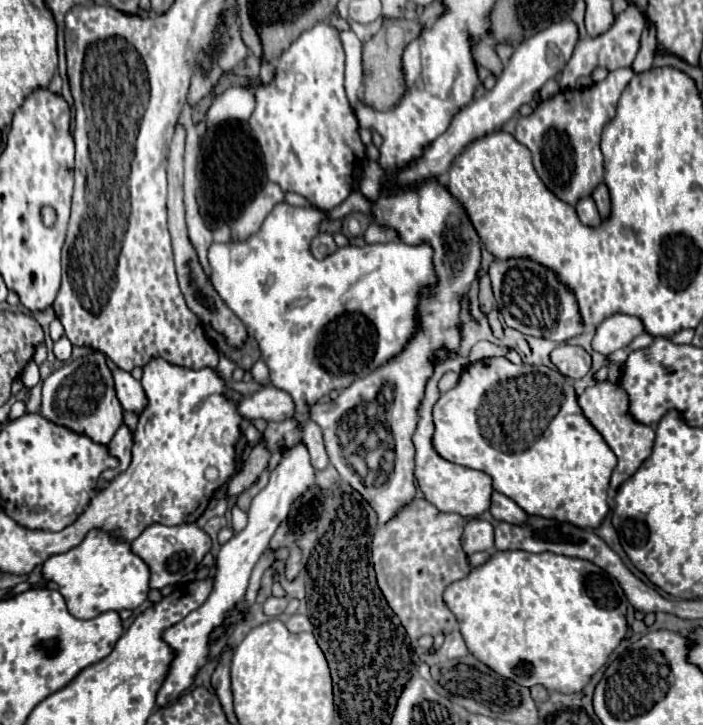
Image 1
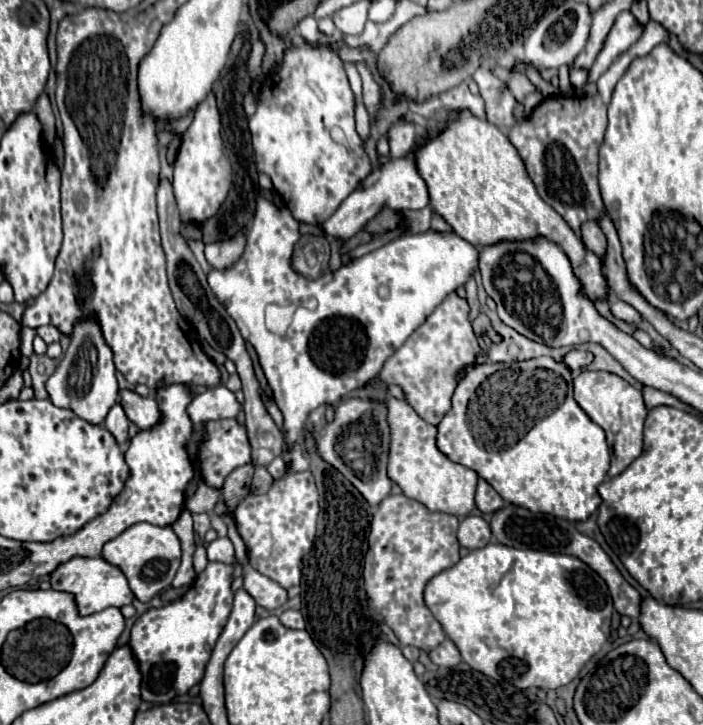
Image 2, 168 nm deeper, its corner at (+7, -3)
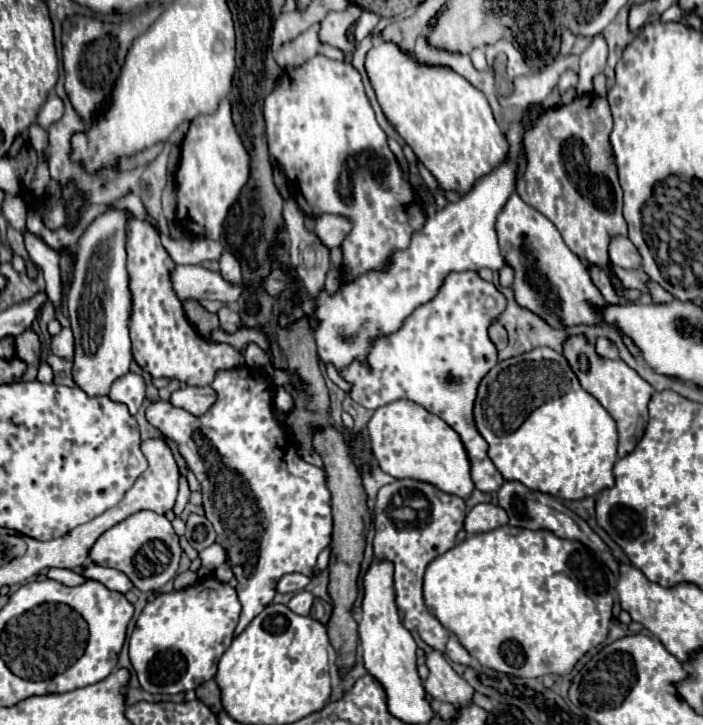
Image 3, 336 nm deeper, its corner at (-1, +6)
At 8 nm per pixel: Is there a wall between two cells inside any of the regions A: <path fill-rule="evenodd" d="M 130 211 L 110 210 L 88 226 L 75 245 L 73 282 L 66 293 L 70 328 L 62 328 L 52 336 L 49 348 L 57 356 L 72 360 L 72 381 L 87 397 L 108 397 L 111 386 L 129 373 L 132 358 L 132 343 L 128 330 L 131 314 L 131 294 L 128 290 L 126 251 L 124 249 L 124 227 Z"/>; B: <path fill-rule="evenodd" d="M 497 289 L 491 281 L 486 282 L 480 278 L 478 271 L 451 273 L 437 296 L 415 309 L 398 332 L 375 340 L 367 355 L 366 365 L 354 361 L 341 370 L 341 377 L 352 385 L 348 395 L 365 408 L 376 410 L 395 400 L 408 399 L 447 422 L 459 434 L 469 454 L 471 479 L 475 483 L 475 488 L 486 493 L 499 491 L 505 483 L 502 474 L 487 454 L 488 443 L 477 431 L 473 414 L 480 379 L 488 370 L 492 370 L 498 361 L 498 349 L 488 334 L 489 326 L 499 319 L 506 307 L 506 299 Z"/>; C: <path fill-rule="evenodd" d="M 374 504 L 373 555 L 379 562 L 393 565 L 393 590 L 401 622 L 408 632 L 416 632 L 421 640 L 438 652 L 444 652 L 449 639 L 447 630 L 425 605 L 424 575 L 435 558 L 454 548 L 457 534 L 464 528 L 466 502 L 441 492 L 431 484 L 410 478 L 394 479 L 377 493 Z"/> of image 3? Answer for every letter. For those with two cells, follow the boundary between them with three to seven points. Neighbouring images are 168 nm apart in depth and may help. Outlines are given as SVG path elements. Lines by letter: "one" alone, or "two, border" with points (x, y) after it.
A: two, border (70, 328), (73, 337), (72, 359)
B: one
C: one

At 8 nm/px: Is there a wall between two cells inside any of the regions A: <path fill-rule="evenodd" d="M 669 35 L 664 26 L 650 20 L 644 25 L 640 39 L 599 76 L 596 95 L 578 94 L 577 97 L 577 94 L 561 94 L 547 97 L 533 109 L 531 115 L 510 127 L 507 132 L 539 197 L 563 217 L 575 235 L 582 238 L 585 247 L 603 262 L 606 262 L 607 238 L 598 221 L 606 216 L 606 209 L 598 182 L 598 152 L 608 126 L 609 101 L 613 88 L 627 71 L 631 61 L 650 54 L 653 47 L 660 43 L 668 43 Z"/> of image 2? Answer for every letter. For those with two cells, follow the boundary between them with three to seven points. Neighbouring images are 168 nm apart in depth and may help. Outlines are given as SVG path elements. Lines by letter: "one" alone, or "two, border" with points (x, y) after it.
A: two, border (597, 222), (588, 219), (579, 228), (579, 233), (582, 237)

